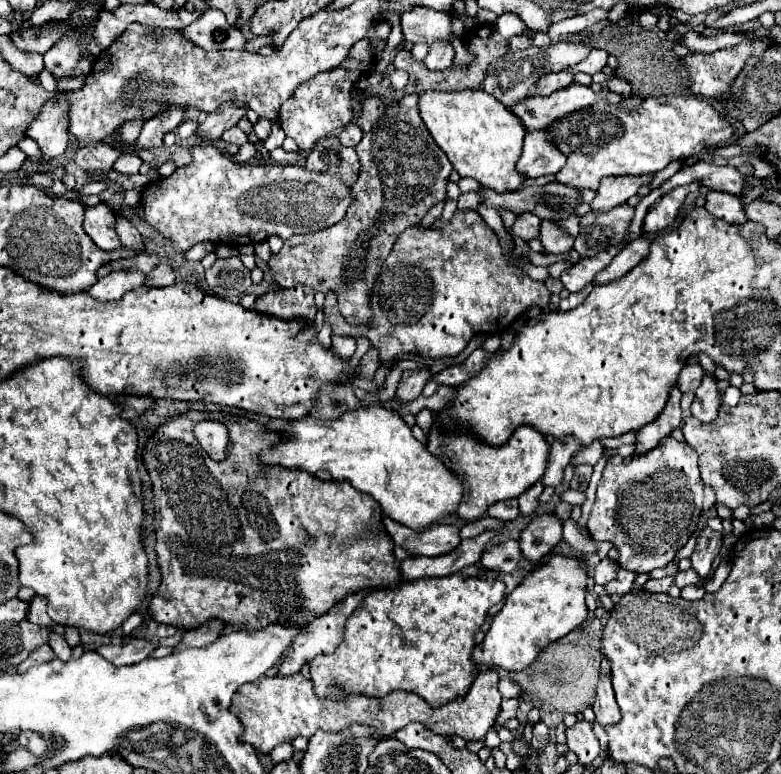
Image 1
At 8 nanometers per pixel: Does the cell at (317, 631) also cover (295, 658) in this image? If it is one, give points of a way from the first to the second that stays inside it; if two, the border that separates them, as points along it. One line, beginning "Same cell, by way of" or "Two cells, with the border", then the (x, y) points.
Same cell, by way of (298, 655)

